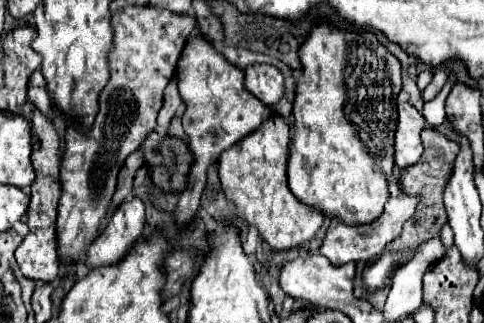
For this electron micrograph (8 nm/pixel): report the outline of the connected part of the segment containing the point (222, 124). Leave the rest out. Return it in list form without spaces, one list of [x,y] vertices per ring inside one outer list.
[[[196,36],[190,44],[186,44],[186,54],[182,54],[178,62],[178,72],[180,72],[178,90],[182,100],[186,102],[182,124],[184,124],[184,132],[190,138],[190,150],[194,154],[194,164],[188,174],[188,184],[186,190],[180,194],[180,202],[176,210],[176,222],[186,224],[192,220],[200,204],[200,194],[206,186],[208,166],[218,160],[222,150],[228,150],[238,140],[258,130],[258,126],[270,116],[276,116],[276,112],[246,90],[244,70],[228,64],[224,56],[216,52],[202,36]]]

